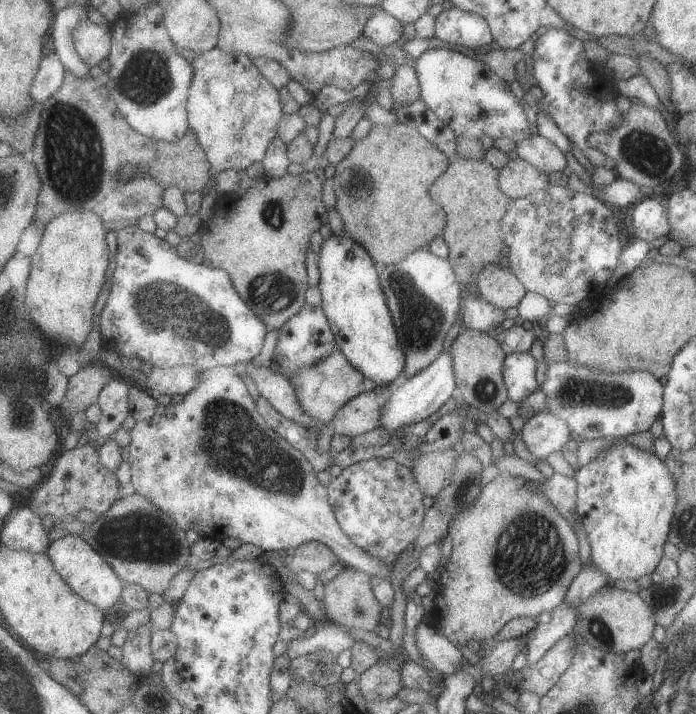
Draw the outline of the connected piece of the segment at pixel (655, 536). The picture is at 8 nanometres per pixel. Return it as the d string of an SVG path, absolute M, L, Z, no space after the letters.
M617 442L617 444L609 443L606 450L602 450L591 462L585 464L579 469L575 469L574 479L576 482L576 495L575 495L575 510L577 510L577 516L581 520L588 544L590 546L590 561L597 567L603 574L607 575L610 583L614 580L637 580L640 576L650 575L655 571L655 567L659 564L659 560L664 557L664 544L667 542L667 533L669 532L669 526L671 526L671 517L673 516L676 502L677 492L675 492L676 482L674 481L671 472L665 468L663 461L659 460L654 452L646 452L627 442Z

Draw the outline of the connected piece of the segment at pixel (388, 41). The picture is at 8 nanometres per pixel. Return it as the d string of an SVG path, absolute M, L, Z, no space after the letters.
M375 10L362 33L378 47L394 46L402 36L402 24L385 10Z

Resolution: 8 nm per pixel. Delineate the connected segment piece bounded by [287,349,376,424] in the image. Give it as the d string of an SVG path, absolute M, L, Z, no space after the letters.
M337 349L337 352L333 352L329 358L317 362L317 366L303 368L297 374L289 374L287 378L291 380L295 390L297 390L301 408L309 416L313 416L315 420L325 422L325 424L333 424L337 412L345 406L346 402L355 398L357 394L374 391L376 388L373 380L365 378L356 367L352 366L341 349Z

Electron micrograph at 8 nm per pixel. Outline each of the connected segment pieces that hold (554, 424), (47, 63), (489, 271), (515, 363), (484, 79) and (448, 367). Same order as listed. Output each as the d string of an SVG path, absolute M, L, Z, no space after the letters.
M551 412L539 413L523 422L521 440L525 448L539 459L555 450L565 449L569 440L567 424Z
M57 52L47 55L43 62L37 78L31 86L31 98L35 103L39 104L47 102L51 96L63 86L65 78L67 78L66 66L61 62L61 58Z
M485 264L476 278L479 295L495 308L517 308L526 290L509 268Z
M529 352L504 355L501 368L507 396L513 402L521 402L538 386L535 383L536 362Z
M430 48L415 60L415 74L420 99L444 122L455 135L479 139L483 134L491 138L511 138L518 143L529 138L529 122L508 83L493 74L483 61L478 62L457 51Z
M443 351L427 368L423 368L421 372L417 372L415 376L407 377L402 386L395 388L389 393L387 402L380 406L379 427L385 432L393 434L397 428L415 424L420 420L425 420L431 416L433 412L443 410L444 404L456 391L456 384L453 374L453 362L451 361L451 352Z

